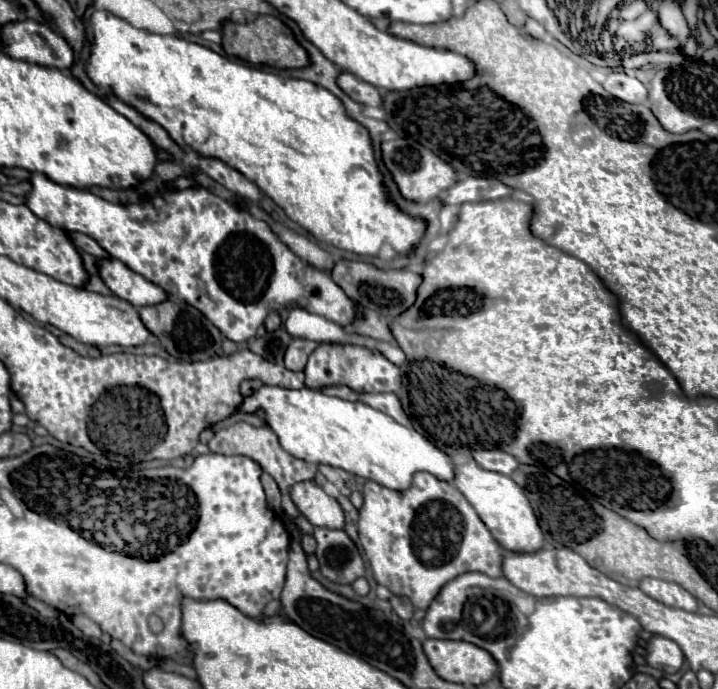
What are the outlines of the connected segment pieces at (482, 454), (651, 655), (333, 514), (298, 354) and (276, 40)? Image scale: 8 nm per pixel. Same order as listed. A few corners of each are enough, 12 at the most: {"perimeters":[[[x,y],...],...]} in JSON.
{"perimeters":[[[500,449],[474,451],[472,457],[486,471],[510,475],[518,467]],[[664,637],[646,641],[646,663],[664,673],[676,673],[684,655]],[[314,481],[290,491],[300,513],[316,527],[342,529],[344,511]],[[292,339],[284,365],[290,371],[302,371],[308,355],[318,343]],[[274,15],[226,21],[224,51],[252,65],[310,63]]]}

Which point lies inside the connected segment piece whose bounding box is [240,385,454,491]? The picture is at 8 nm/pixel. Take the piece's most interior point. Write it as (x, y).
(351, 435)

